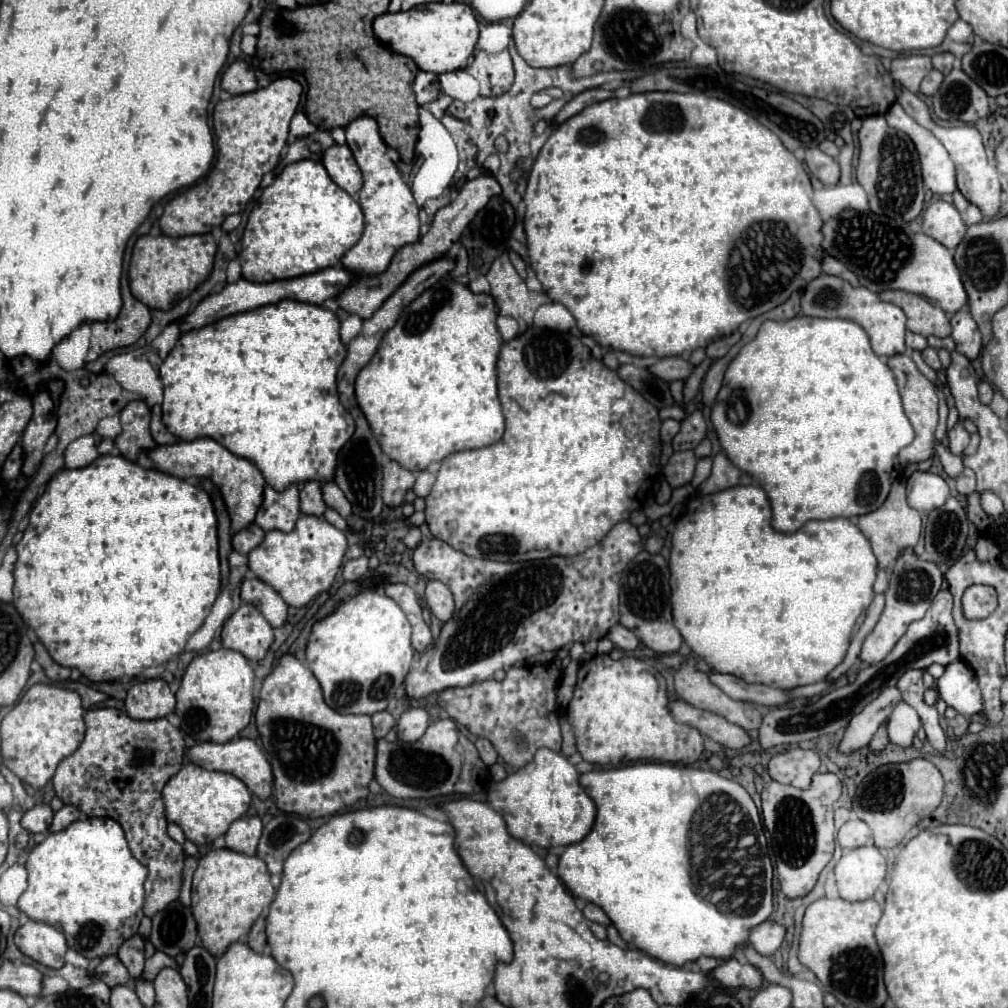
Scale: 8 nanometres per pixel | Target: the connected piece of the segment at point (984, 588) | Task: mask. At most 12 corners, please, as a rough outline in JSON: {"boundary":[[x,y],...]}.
{"boundary":[[990,585],[964,591],[966,619],[986,619],[998,607]]}

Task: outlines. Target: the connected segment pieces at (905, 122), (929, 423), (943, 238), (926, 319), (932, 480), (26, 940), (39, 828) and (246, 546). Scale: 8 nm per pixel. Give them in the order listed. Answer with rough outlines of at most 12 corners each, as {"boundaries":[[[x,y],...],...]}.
{"boundaries":[[[898,103],[890,127],[914,141],[924,185],[932,193],[960,191],[944,145]],[[892,355],[904,413],[914,441],[900,463],[932,455],[938,427],[936,387],[906,355]],[[936,201],[922,213],[924,235],[950,251],[966,229],[952,203]],[[882,291],[924,337],[948,337],[950,319],[940,307],[906,291]],[[930,471],[908,477],[908,505],[930,513],[950,497],[948,483]],[[36,921],[18,927],[16,945],[50,969],[64,965],[62,931]],[[38,803],[22,817],[30,833],[48,833],[54,811]],[[252,523],[234,535],[232,545],[248,555],[262,543],[264,531]]]}

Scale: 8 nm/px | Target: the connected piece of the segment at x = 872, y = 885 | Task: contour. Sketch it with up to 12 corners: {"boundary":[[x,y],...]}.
{"boundary":[[876,847],[848,851],[834,871],[842,899],[866,901],[886,877]]}

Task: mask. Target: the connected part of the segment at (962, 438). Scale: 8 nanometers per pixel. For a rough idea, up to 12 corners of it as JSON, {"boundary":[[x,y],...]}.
{"boundary":[[962,419],[950,431],[950,451],[962,455],[970,443],[970,433]]}

